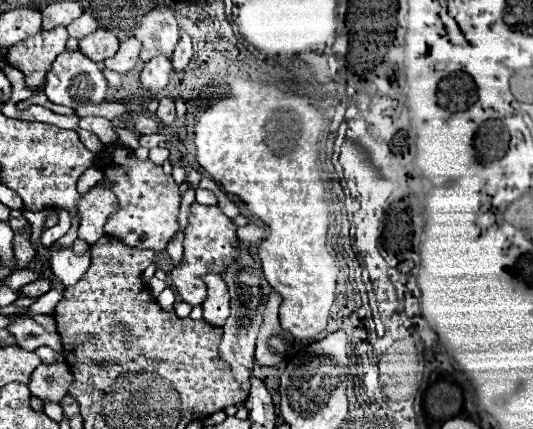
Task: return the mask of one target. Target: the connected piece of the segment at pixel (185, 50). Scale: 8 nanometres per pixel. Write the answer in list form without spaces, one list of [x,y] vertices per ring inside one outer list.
[[[181,32],[181,40],[179,40],[179,44],[177,44],[177,48],[175,48],[173,56],[171,56],[171,64],[173,64],[175,74],[179,74],[179,72],[183,72],[187,68],[187,64],[191,60],[191,54],[193,54],[191,40],[189,40],[189,36],[185,32]]]

